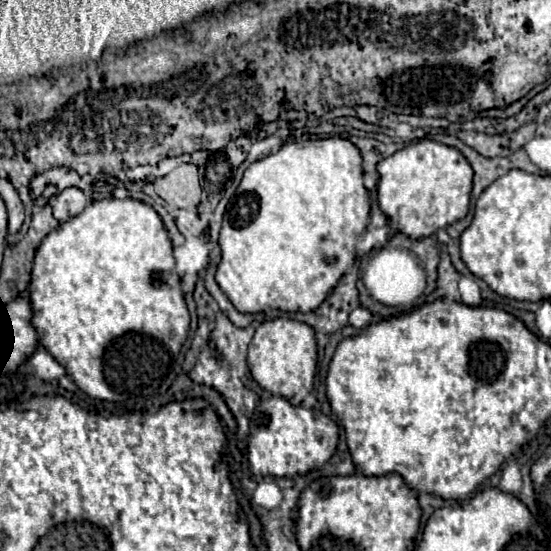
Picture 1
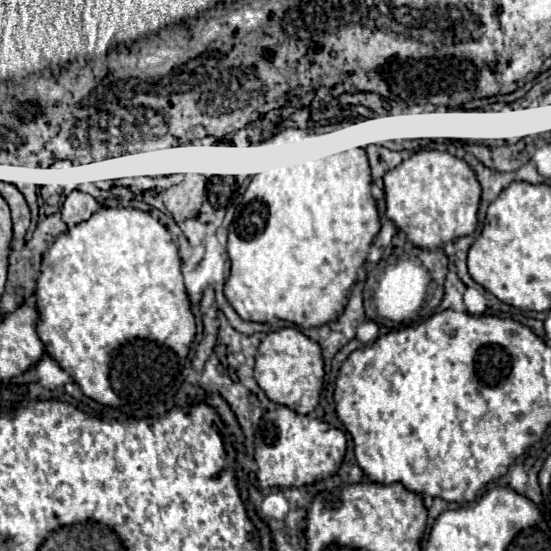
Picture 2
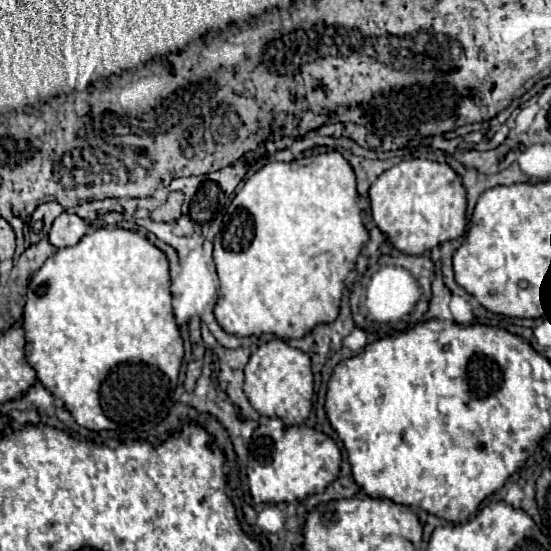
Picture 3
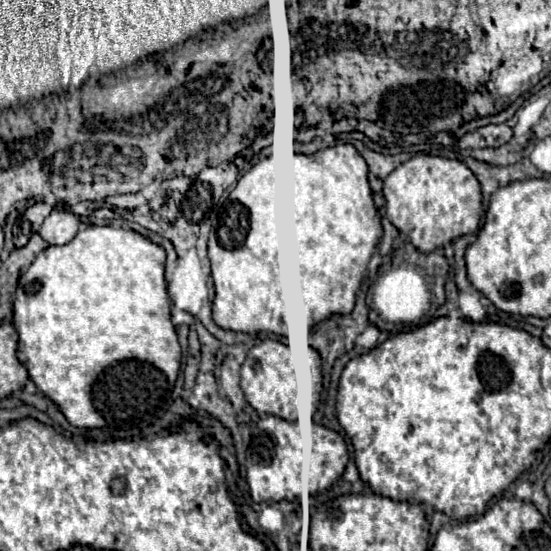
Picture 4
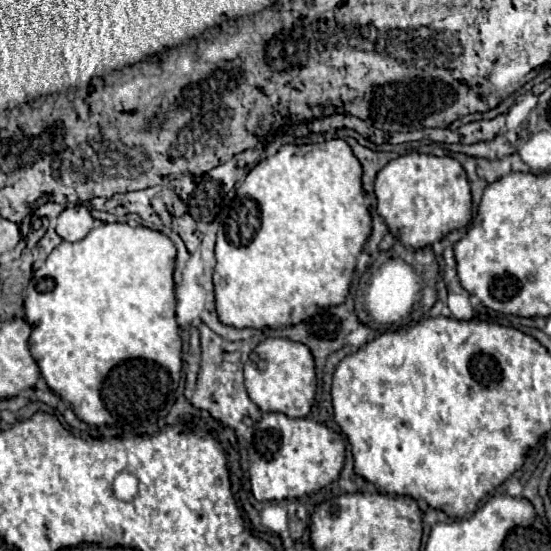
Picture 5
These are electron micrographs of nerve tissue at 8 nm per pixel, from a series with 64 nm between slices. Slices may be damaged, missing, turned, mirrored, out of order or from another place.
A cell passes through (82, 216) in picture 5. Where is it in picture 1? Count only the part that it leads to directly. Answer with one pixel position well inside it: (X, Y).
(69, 204)

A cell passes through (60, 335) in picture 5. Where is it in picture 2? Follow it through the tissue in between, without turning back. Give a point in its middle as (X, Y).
(112, 306)

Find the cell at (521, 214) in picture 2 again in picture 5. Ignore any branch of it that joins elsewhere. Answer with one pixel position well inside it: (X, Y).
(540, 240)

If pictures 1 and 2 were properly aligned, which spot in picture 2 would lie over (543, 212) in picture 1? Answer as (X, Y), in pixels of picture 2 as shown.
(549, 229)

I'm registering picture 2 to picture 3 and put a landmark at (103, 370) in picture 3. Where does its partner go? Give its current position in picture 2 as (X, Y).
(114, 344)

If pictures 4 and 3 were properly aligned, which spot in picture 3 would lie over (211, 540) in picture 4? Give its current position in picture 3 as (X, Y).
(213, 540)

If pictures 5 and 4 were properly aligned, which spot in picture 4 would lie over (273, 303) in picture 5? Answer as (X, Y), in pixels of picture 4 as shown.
(266, 303)

